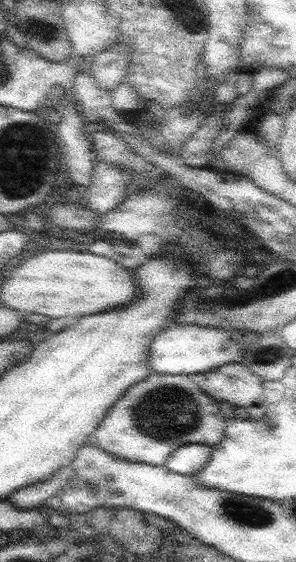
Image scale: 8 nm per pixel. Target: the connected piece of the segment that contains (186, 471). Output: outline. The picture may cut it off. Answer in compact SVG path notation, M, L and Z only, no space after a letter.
M184 444L178 450L172 452L168 462L164 464L174 474L194 476L202 472L208 466L208 460L212 456L212 446L206 444Z

